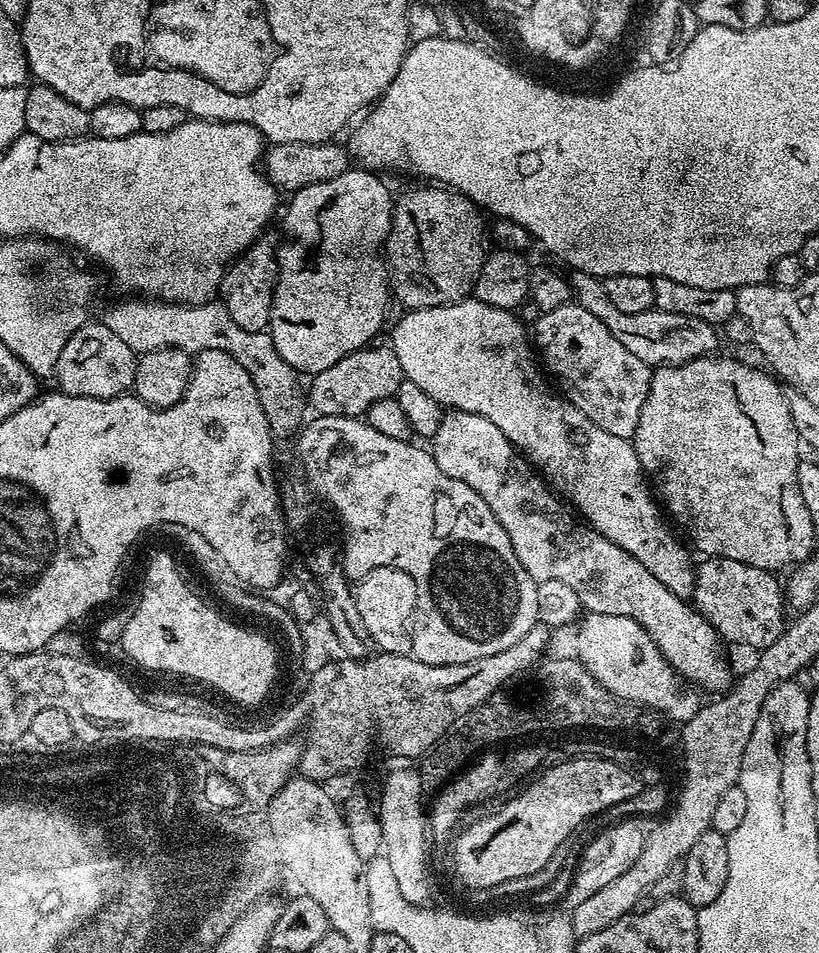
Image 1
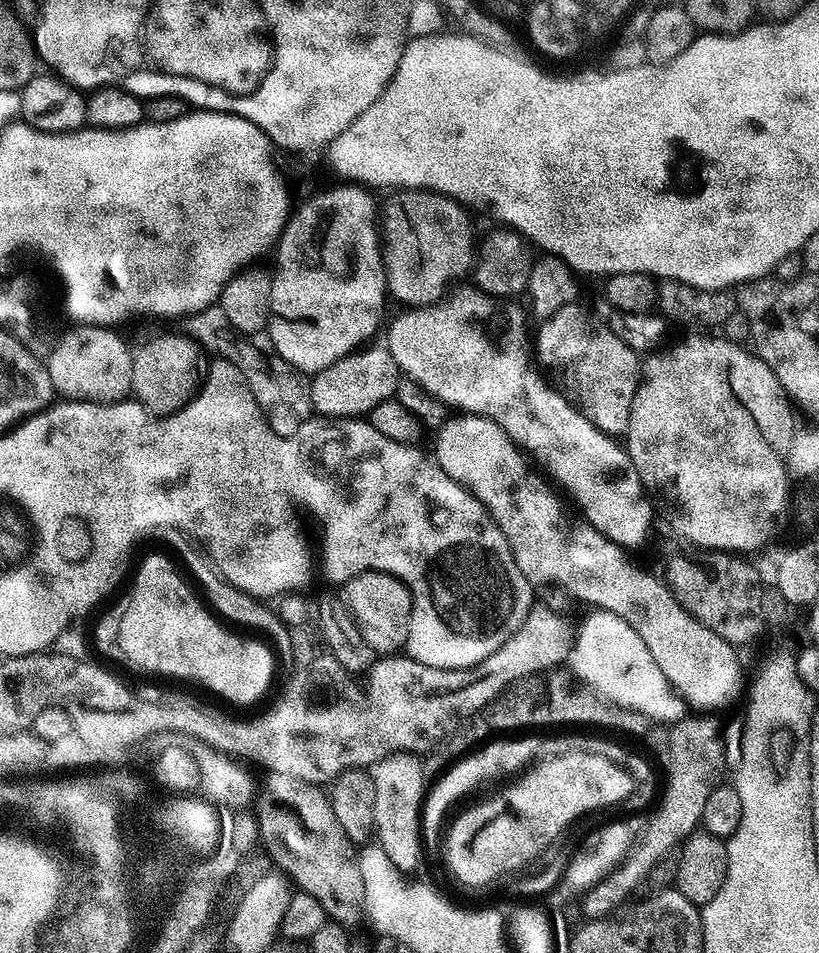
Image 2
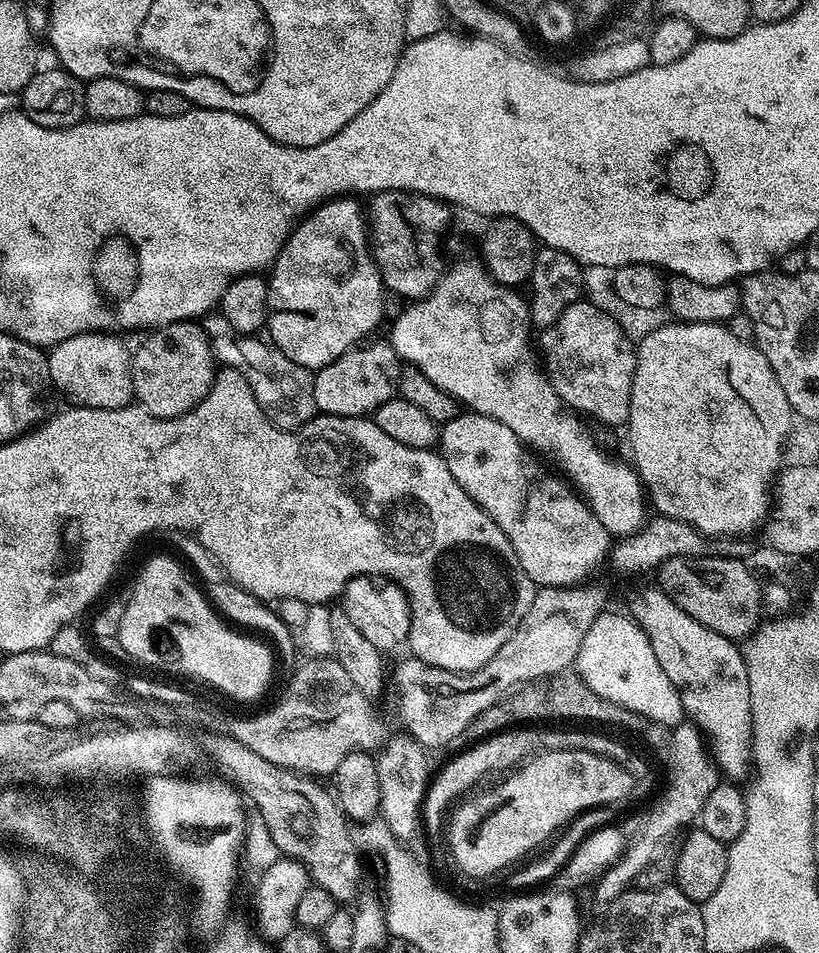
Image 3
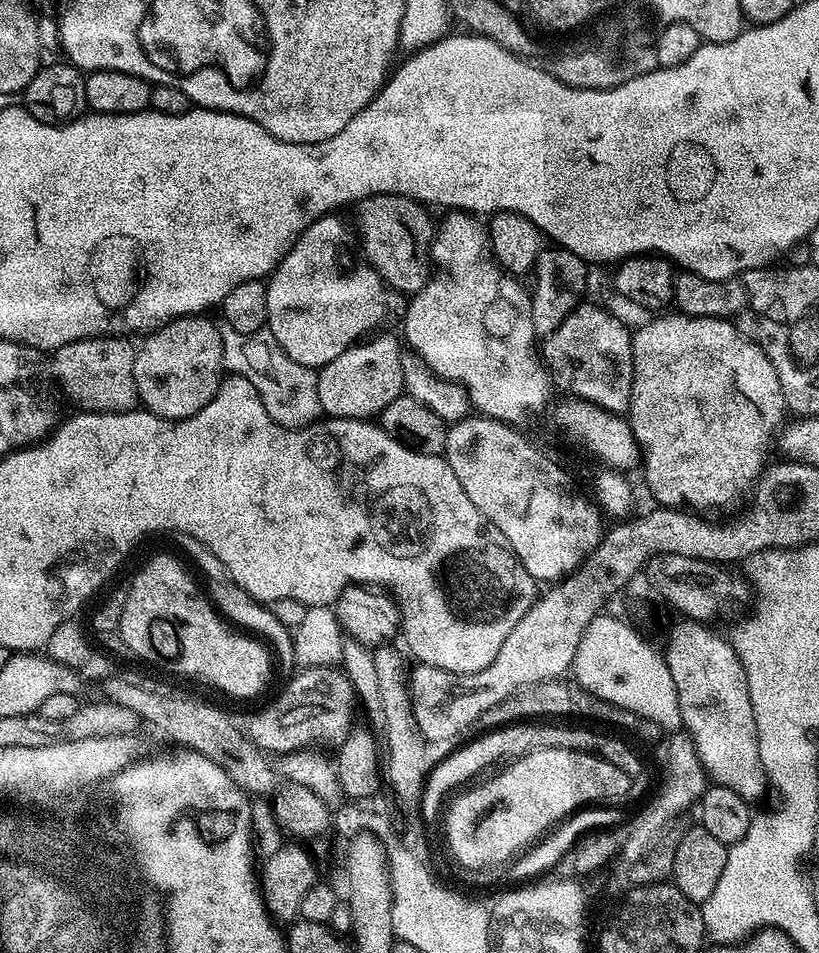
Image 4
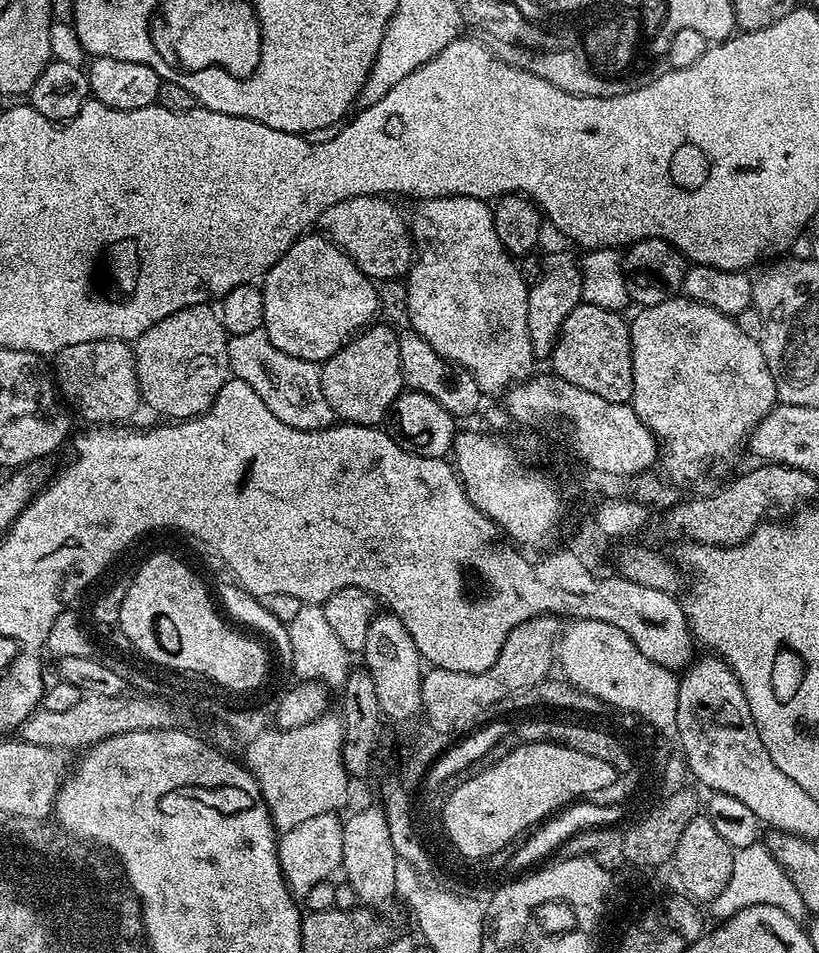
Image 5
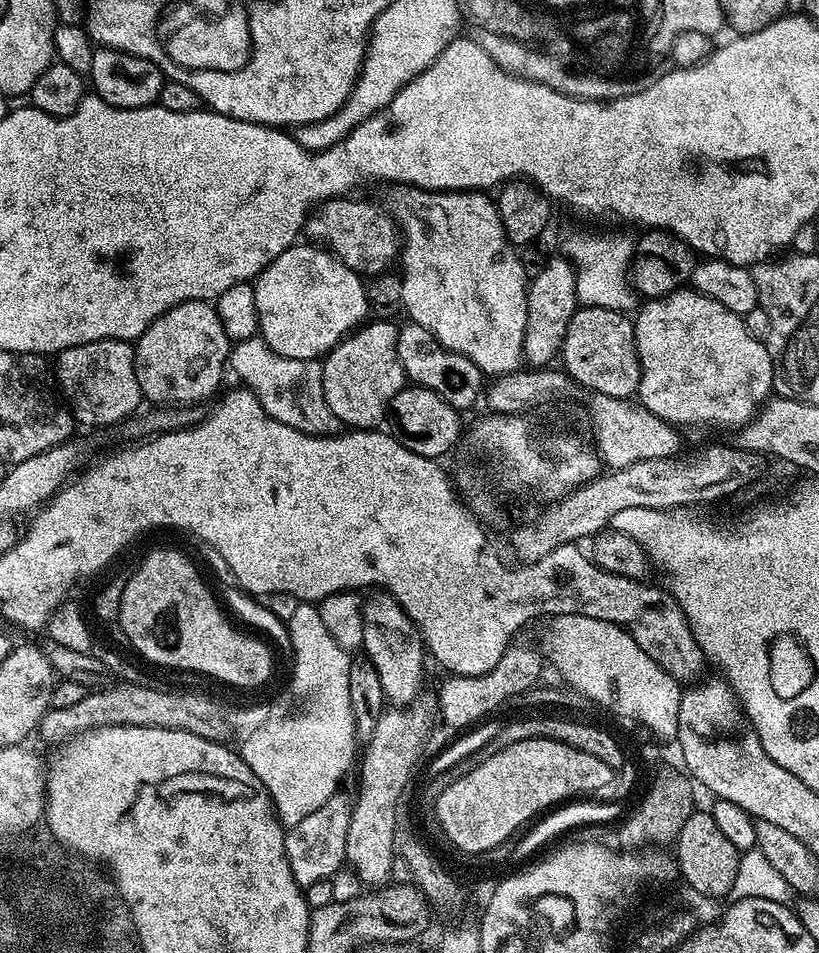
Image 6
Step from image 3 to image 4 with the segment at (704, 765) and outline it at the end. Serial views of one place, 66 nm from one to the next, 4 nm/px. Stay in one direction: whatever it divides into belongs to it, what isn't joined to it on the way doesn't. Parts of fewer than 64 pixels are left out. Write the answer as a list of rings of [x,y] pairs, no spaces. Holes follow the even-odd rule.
[[[679,730],[673,735],[669,742],[663,745],[664,748],[664,777],[660,780],[660,789],[652,796],[652,801],[641,810],[637,816],[631,817],[633,824],[631,843],[628,844],[627,853],[629,857],[636,856],[636,853],[643,854],[647,850],[646,842],[660,828],[663,821],[676,820],[687,810],[699,801],[706,787],[704,768],[700,765],[700,759],[696,756],[696,747],[687,732]]]

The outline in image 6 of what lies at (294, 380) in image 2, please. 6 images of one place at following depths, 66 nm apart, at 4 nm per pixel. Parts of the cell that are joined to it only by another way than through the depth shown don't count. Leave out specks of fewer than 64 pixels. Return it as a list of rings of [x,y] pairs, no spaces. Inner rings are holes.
[[[263,337],[239,341],[229,353],[229,369],[255,393],[268,416],[300,433],[337,436],[343,424],[331,410],[322,390],[323,365],[319,361],[290,359],[270,350]]]

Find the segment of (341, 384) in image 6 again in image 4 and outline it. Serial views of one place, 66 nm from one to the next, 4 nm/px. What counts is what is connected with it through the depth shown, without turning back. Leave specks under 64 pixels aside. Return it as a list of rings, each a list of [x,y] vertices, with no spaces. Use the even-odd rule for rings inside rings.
[[[375,336],[353,344],[351,348],[338,354],[334,362],[319,369],[318,399],[325,417],[371,421],[379,417],[380,413],[386,410],[386,406],[390,406],[390,402],[394,402],[394,398],[404,392],[401,341],[396,341],[392,336]]]

